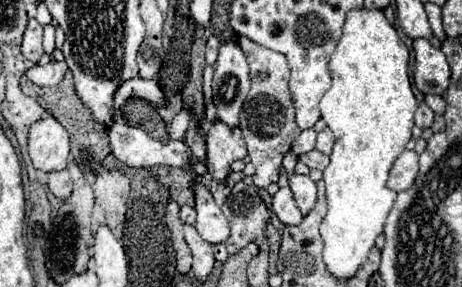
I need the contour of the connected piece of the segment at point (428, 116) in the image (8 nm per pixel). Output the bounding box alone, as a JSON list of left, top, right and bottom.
[414,103,434,129]

